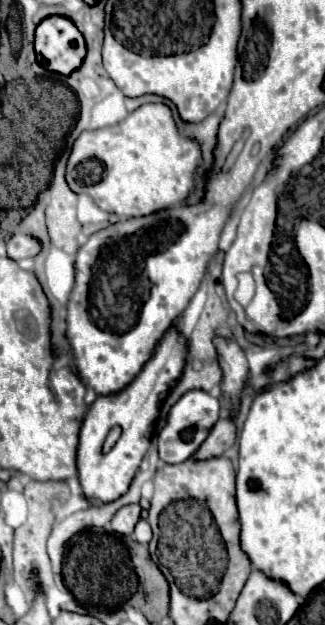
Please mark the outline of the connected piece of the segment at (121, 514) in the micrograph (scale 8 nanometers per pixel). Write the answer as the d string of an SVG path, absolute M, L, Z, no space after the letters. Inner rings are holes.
M128 504L124 508L120 508L116 512L116 516L112 518L112 528L118 532L118 534L124 534L124 536L130 536L134 532L134 526L136 522L140 520L140 504Z

